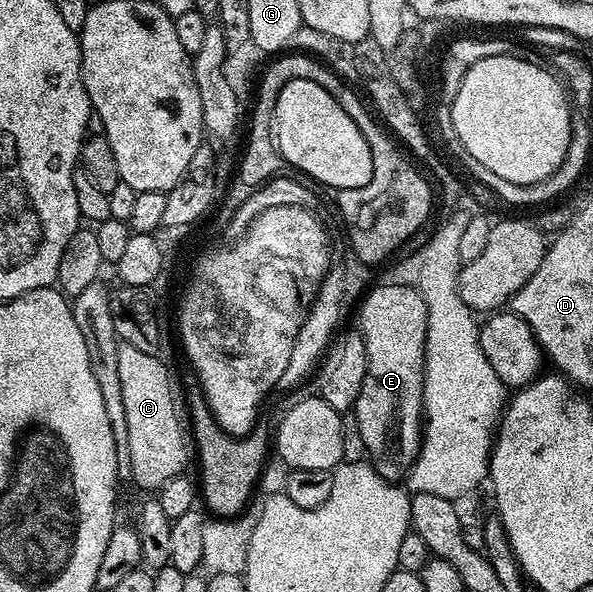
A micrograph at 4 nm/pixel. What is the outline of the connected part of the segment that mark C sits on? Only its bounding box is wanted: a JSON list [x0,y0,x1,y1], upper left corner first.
[117,342,189,492]

